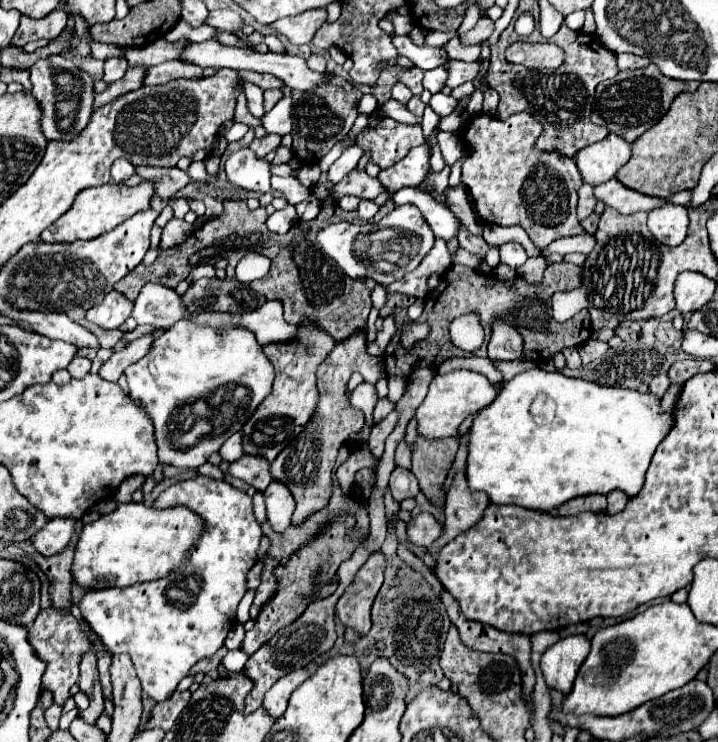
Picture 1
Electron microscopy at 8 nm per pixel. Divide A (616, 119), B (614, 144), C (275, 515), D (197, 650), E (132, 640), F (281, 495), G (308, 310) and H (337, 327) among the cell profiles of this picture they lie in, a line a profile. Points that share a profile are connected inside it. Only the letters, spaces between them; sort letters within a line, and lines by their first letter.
A
B
C F
D E
G H

